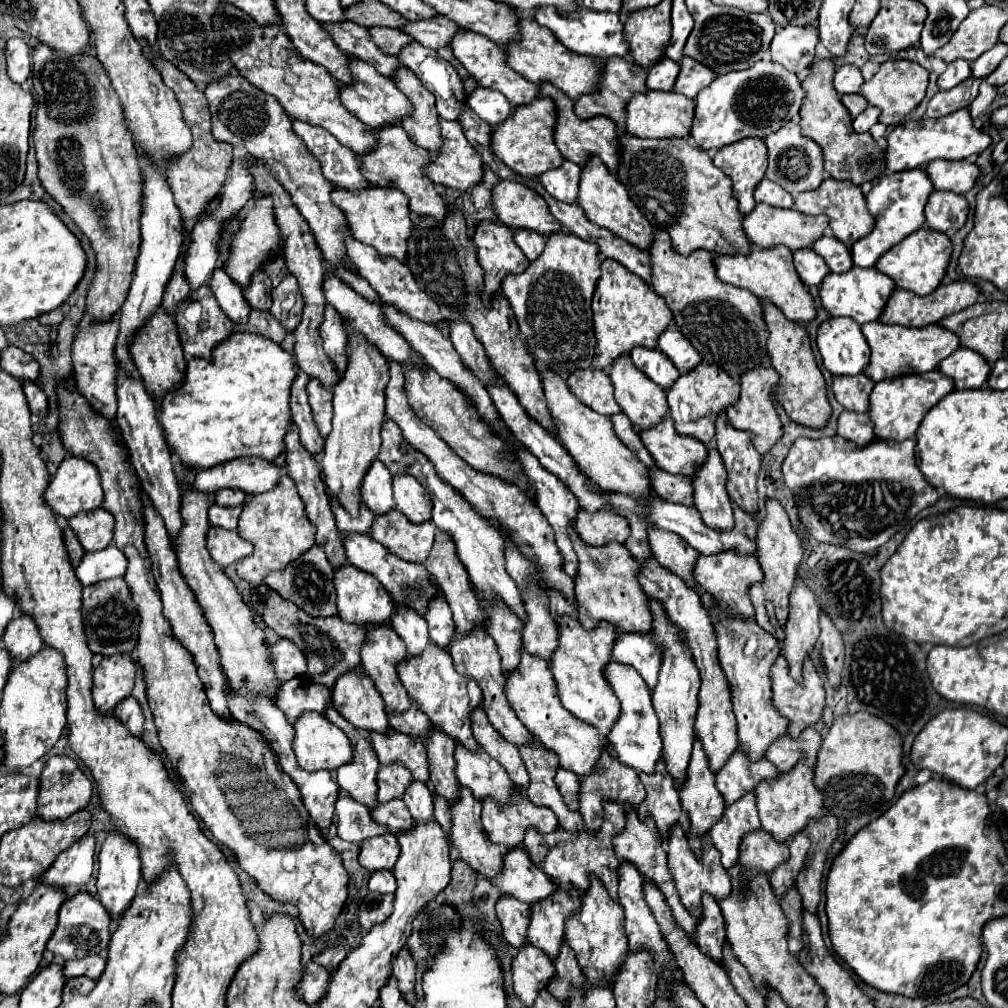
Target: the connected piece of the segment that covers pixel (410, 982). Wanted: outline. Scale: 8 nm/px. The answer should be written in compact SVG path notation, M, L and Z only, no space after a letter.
M402 948L398 958L394 960L392 976L398 978L398 986L406 998L406 1002L410 1002L412 1006L418 1006L416 996L414 996L414 972L416 972L416 962L412 960L408 948Z

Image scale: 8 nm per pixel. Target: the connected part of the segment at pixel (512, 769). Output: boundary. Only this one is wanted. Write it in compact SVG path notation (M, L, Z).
M476 708L472 712L472 732L474 732L474 738L478 740L478 744L486 750L488 756L492 756L494 760L498 760L502 764L502 768L510 774L510 778L522 788L526 790L528 788L528 772L526 772L526 766L518 754L518 748L510 742L506 742L494 728L492 724L488 722L486 718L486 712L482 708Z

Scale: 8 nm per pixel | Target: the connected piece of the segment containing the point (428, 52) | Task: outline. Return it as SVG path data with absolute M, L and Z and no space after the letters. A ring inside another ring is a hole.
M412 42L410 46L406 46L400 54L398 54L398 60L406 66L406 68L410 68L416 76L420 76L420 62L422 60L444 60L442 58L438 58L438 54L436 54L436 50L432 50L430 48L424 48L424 46L420 46L418 42Z

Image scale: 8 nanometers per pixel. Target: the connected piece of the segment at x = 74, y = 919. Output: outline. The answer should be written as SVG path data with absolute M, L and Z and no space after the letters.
M78 892L62 904L60 916L58 916L58 926L56 926L50 942L46 944L46 948L50 952L54 952L54 956L62 962L74 960L74 958L84 958L88 954L100 954L102 950L108 948L108 942L110 942L110 922L112 922L112 918L104 910L104 906L100 904L98 898L90 896L88 892Z

